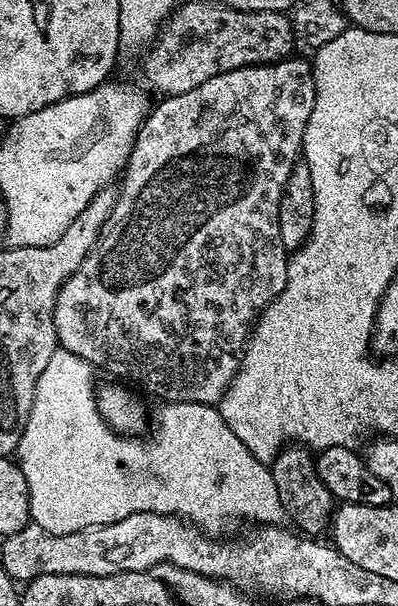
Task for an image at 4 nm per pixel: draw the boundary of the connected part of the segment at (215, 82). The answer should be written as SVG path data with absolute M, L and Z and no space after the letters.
M293 59L277 60L273 64L256 64L219 74L203 82L203 86L195 86L195 90L187 90L178 96L165 96L162 104L150 111L137 131L129 160L120 177L121 184L119 180L117 201L95 246L87 258L83 258L79 270L75 270L75 274L63 282L55 298L55 334L60 347L83 358L94 369L102 368L113 375L110 377L128 382L142 393L150 392L158 396L158 401L220 405L223 394L231 386L241 360L245 357L245 345L249 342L257 317L279 295L283 286L287 286L289 256L279 238L279 198L287 182L287 174L291 174L294 164L298 163L302 155L301 143L307 130L307 118L311 118L311 110L315 106L312 63L308 59Z

